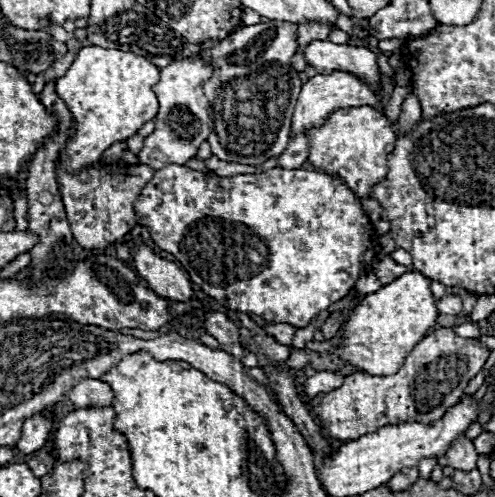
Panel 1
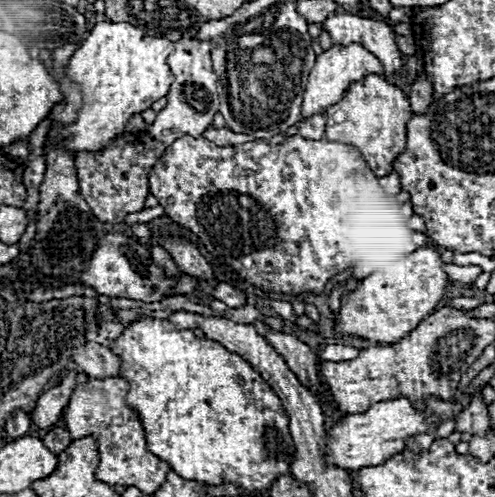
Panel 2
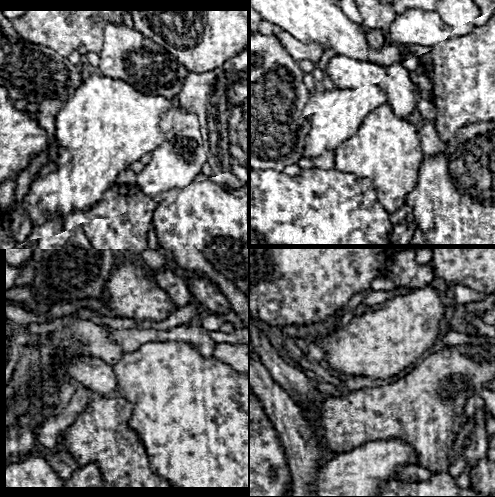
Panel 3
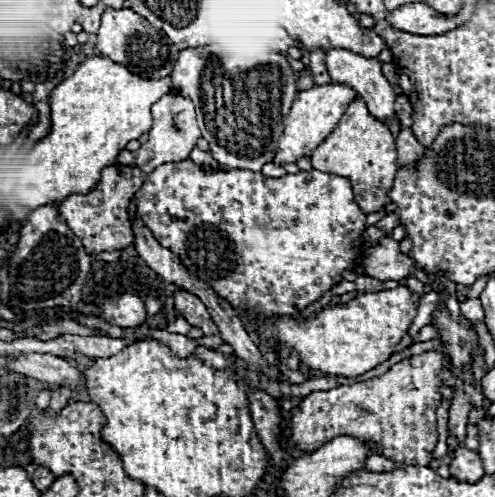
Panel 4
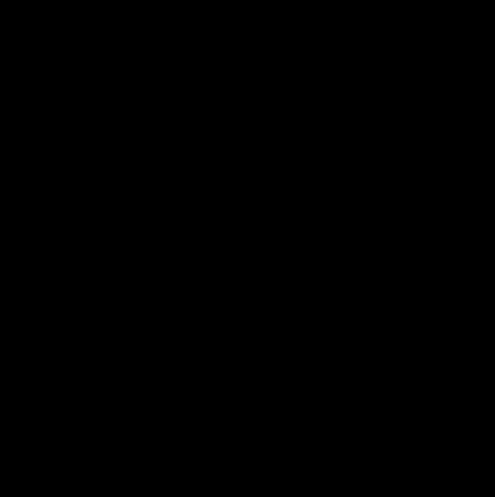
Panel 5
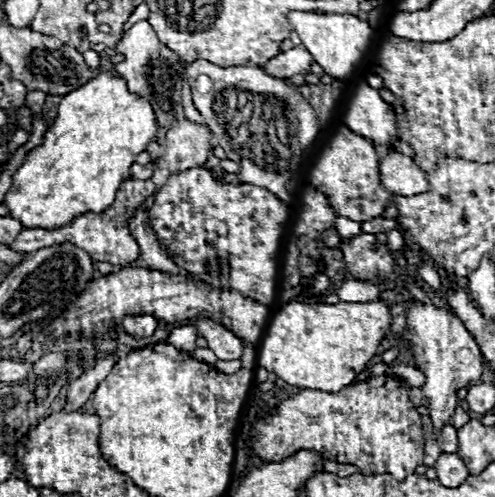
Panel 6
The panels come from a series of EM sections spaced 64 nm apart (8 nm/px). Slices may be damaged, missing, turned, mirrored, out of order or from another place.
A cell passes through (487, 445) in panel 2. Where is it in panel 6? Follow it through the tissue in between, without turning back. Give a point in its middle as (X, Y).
(452, 471)

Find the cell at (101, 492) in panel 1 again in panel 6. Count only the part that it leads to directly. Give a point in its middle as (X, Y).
(64, 453)

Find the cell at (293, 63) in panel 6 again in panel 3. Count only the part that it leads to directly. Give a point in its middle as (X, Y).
(299, 50)

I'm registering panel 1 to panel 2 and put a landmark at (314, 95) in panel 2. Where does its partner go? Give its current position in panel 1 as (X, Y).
(299, 124)

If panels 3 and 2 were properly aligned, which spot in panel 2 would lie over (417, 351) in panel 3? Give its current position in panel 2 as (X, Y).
(413, 315)

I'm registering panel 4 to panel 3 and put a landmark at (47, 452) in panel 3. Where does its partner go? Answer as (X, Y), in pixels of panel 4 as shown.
(24, 459)

